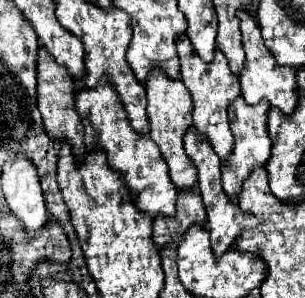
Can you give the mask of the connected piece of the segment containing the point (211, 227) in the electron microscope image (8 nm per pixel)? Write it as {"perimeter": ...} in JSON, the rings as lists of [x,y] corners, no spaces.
{"perimeter":[[[188,129],[184,135],[184,149],[186,155],[190,157],[190,161],[194,163],[194,167],[198,169],[198,191],[202,195],[206,213],[208,213],[208,231],[210,231],[210,241],[212,241],[212,253],[214,257],[222,257],[226,251],[230,251],[234,247],[236,237],[240,235],[240,231],[244,229],[254,229],[258,227],[258,219],[252,217],[250,213],[244,213],[236,203],[232,203],[220,183],[220,159],[216,157],[216,153],[212,153],[212,147],[208,145],[208,141],[204,141],[204,137],[200,137],[194,129]]]}

